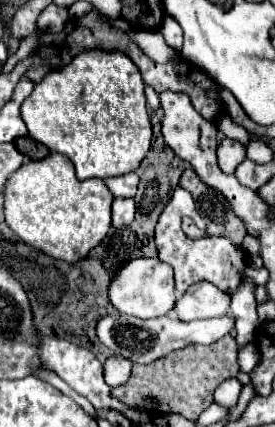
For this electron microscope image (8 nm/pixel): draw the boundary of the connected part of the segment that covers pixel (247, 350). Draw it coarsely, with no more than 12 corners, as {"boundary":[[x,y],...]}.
{"boundary":[[253,342],[239,350],[241,372],[249,374],[259,364],[259,350]]}

